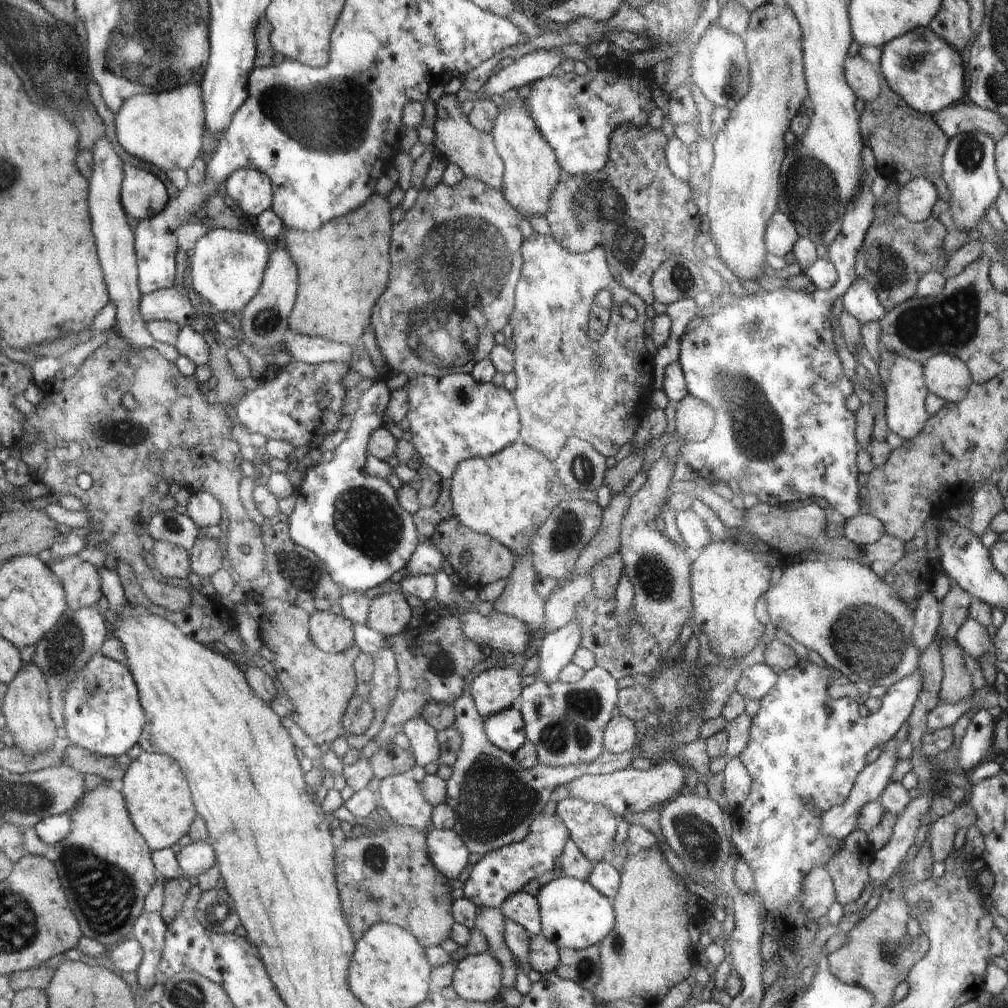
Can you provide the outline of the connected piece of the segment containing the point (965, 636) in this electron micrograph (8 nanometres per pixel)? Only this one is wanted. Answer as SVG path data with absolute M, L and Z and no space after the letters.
M973 618L964 621L964 624L958 629L954 641L962 650L970 653L976 659L984 652L994 651L992 638L990 638L986 627Z

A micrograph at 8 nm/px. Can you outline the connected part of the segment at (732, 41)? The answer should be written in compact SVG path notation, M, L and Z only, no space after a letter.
M719 21L710 23L692 46L691 79L716 107L731 111L751 88L750 58L743 36L725 29Z

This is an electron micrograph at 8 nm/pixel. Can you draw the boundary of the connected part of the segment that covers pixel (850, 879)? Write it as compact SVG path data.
M854 829L840 842L839 849L824 865L833 880L836 902L844 905L860 898L869 884L867 868L874 852L867 834L860 829Z

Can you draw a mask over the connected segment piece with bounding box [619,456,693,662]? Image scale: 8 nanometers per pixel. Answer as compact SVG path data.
M664 456L646 468L646 482L631 496L624 515L619 548L626 565L625 573L634 587L632 612L636 621L648 627L658 641L662 662L670 644L678 638L682 624L690 618L693 601L690 600L690 564L693 562L676 542L656 528L656 516L666 500L666 488L669 488L674 468Z

